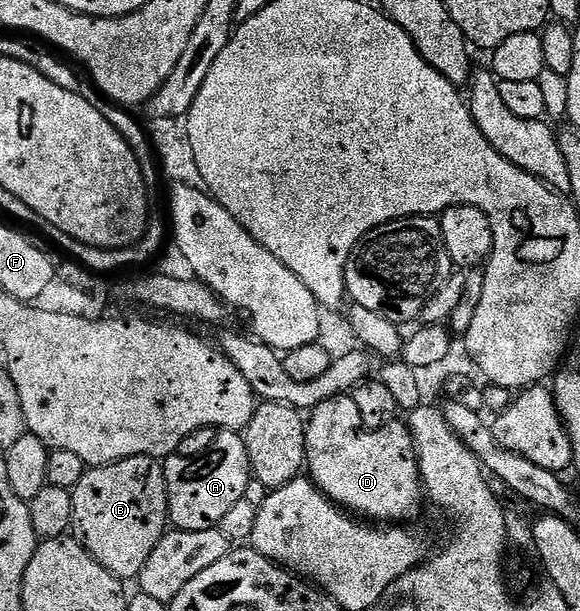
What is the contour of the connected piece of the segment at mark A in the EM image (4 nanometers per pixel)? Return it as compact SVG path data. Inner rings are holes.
M222 429L198 458L170 456L164 459L169 497L169 520L178 530L203 532L220 527L224 514L247 492L251 480L244 437L236 430Z

